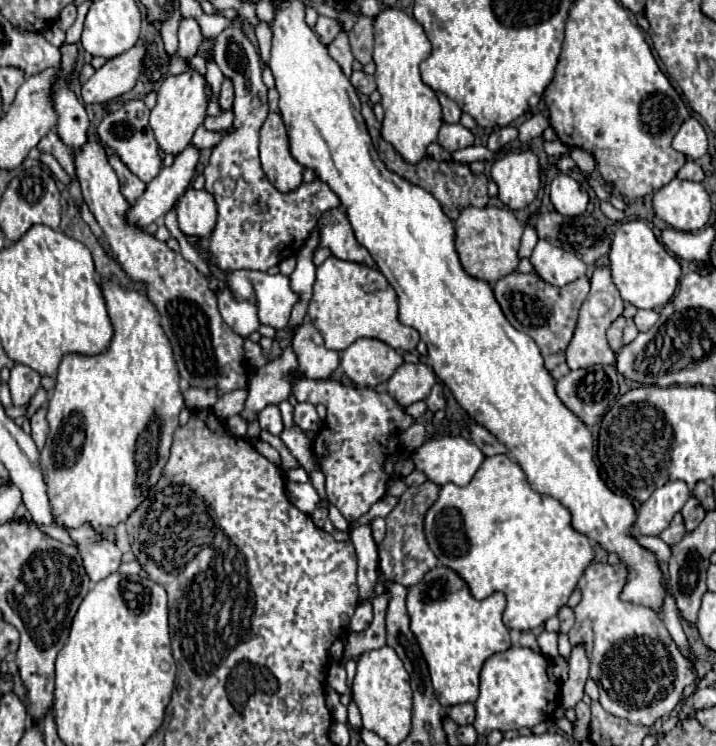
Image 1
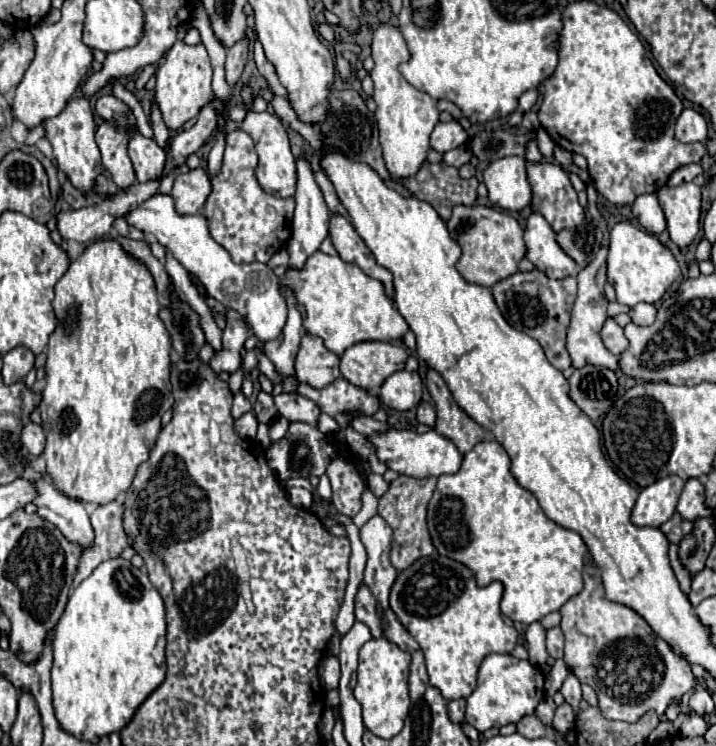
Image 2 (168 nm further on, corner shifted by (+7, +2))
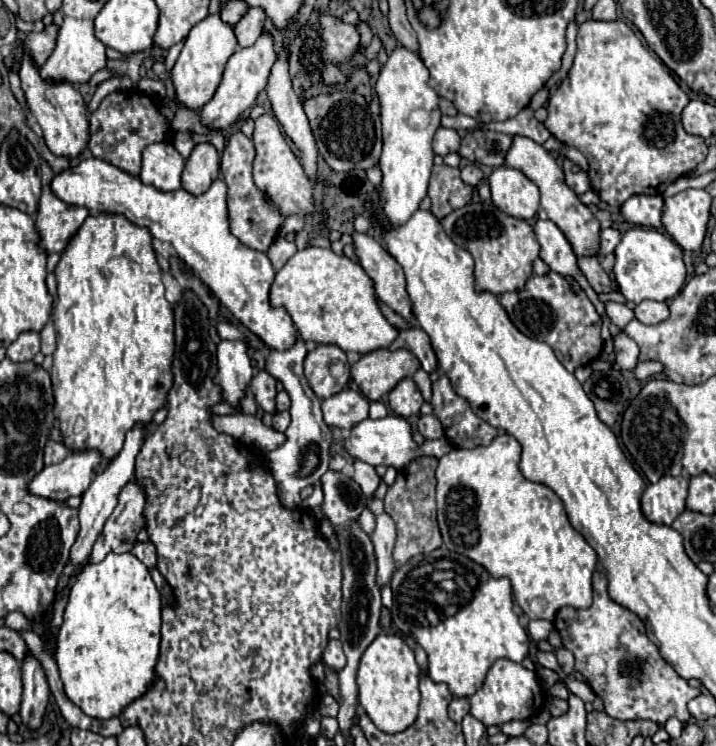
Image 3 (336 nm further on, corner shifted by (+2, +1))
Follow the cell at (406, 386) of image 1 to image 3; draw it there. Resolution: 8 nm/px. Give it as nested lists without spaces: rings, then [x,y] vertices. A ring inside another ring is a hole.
[[[403,379],[391,393],[389,393],[389,407],[399,417],[411,417],[417,415],[423,405],[423,397],[419,387],[413,383],[413,379]]]

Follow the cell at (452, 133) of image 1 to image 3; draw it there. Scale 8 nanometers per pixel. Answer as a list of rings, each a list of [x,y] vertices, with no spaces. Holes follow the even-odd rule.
[[[439,127],[433,135],[433,151],[441,157],[445,157],[447,153],[451,151],[457,151],[459,149],[459,135],[455,129],[445,129],[445,127]]]

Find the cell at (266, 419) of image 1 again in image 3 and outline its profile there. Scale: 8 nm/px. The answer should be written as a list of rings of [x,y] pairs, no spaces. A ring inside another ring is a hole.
[[[267,371],[255,373],[255,377],[251,379],[249,391],[251,391],[251,395],[253,395],[261,410],[271,414],[276,411],[277,389],[275,389],[275,379]]]

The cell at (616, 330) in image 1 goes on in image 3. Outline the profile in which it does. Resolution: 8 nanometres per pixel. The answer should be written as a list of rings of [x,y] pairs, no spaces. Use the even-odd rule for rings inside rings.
[[[619,333],[613,339],[613,343],[615,343],[615,355],[617,355],[615,363],[621,367],[621,371],[633,371],[637,365],[637,357],[639,357],[637,343],[625,333]]]

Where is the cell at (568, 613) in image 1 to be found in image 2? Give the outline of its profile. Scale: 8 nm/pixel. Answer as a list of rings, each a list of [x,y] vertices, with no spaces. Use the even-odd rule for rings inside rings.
[[[554,626],[548,630],[546,634],[546,648],[548,648],[548,654],[552,658],[562,658],[562,648],[564,648],[564,634],[560,630],[560,626]]]

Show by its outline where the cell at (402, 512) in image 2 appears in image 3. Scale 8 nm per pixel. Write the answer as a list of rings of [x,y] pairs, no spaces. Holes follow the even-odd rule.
[[[415,459],[415,463],[409,463],[403,467],[403,471],[397,473],[395,485],[385,495],[385,511],[393,517],[397,525],[397,541],[393,549],[395,563],[403,565],[413,555],[419,553],[431,553],[433,549],[441,547],[441,533],[433,517],[435,517],[435,467],[437,459]]]

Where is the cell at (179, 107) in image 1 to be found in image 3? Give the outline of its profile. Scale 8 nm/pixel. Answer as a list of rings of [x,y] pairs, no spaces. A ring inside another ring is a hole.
[[[219,13],[207,15],[203,21],[195,23],[195,27],[191,27],[191,31],[185,39],[185,45],[181,49],[181,55],[171,71],[171,79],[173,79],[175,91],[177,91],[179,103],[189,109],[201,109],[215,95],[215,91],[221,83],[225,63],[235,53],[237,47],[239,45],[237,45],[233,25],[225,23],[219,17]]]

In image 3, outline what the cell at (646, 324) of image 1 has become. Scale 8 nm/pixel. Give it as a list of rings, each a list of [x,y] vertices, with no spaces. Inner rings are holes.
[[[643,301],[635,307],[635,317],[645,325],[657,325],[669,317],[669,307],[661,301]]]

